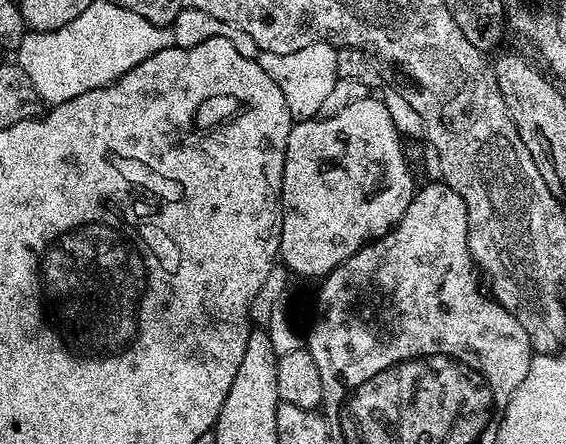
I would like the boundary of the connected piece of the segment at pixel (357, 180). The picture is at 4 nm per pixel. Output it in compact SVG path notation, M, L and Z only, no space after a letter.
M378 98L356 102L335 116L299 120L291 127L282 175L280 260L295 277L327 276L370 241L379 240L398 225L416 191L402 143L403 137L392 122L392 114L388 114Z

